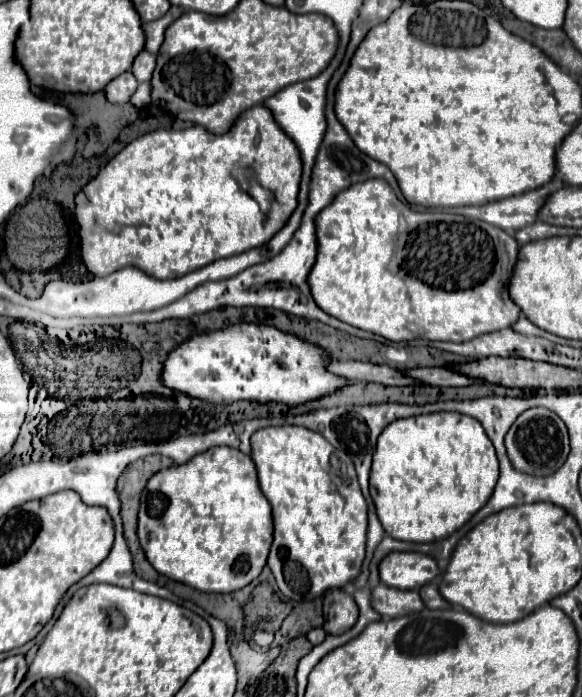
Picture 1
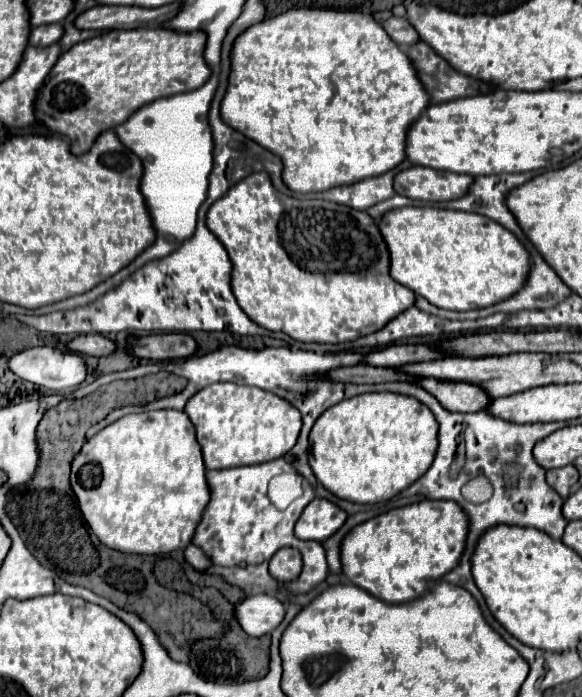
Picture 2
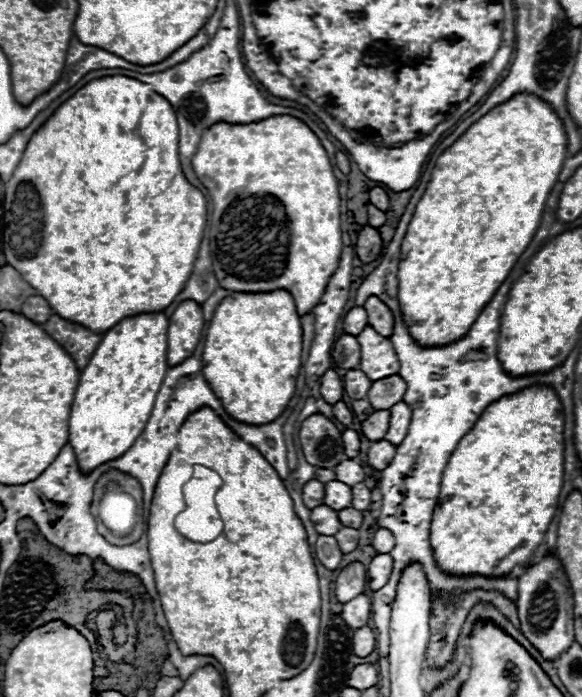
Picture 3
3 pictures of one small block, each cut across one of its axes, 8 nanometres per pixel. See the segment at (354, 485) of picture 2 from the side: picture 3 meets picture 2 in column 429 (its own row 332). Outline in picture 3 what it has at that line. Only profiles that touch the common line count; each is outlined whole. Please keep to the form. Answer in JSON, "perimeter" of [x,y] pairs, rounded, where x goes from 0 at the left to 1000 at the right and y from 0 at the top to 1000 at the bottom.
{"perimeter":[[[890,135],[876,146],[859,149],[849,158],[842,158],[842,164],[835,164],[818,178],[811,178],[784,201],[784,207],[777,207],[749,230],[749,238],[742,244],[742,255],[735,261],[729,281],[722,284],[722,290],[715,296],[711,313],[701,321],[698,339],[691,344],[691,359],[687,359],[684,428],[687,428],[691,456],[698,459],[694,465],[701,468],[701,473],[708,473],[708,488],[722,491],[722,496],[770,496],[770,491],[784,491],[784,485],[797,485],[797,479],[804,479],[804,468],[811,468],[811,462],[818,462],[818,456],[825,453],[825,445],[832,445],[832,439],[838,436],[838,428],[845,428],[845,422],[859,413],[859,407],[869,402],[880,382],[893,370],[893,364],[907,356],[911,344],[918,341],[918,336],[928,324],[938,284],[959,258],[959,250],[966,244],[969,230],[973,230],[973,192],[969,192],[966,175],[959,172],[959,166],[948,161],[948,155],[942,149],[935,149],[931,143],[924,143],[921,138],[911,138],[911,135]]]}

